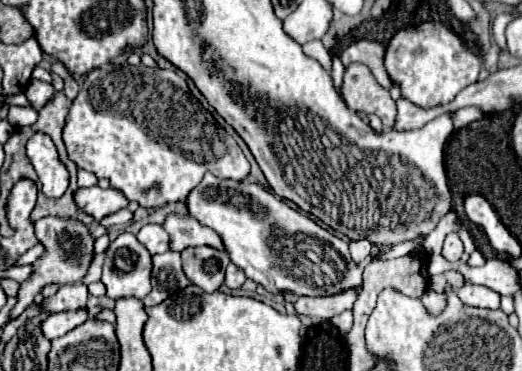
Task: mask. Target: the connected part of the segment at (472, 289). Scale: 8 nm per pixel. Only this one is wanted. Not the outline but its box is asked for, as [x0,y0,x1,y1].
[458,284,500,308]

